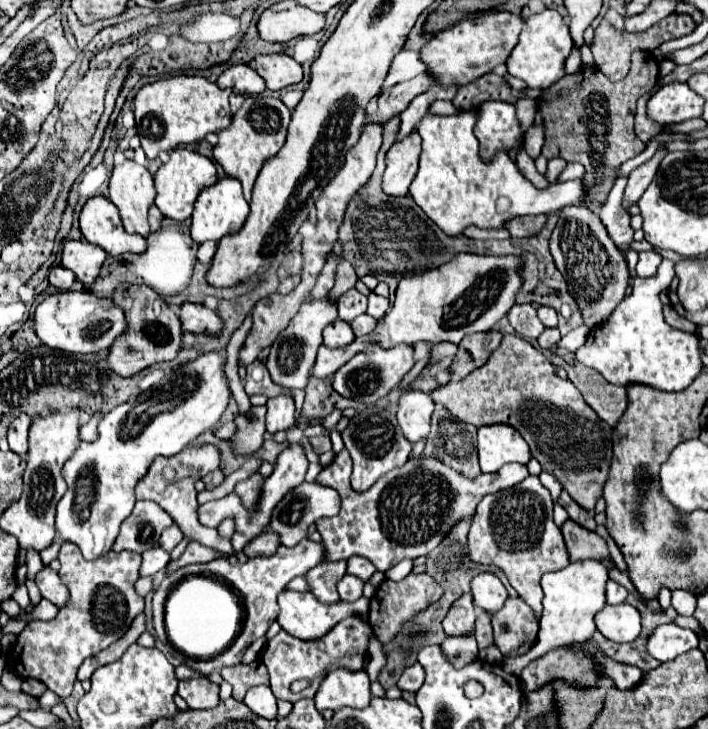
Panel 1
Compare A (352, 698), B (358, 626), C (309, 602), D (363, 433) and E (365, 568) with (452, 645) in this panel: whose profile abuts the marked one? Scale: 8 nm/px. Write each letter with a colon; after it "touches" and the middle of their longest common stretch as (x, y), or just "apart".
A: apart
B: apart
C: apart
D: apart
E: apart

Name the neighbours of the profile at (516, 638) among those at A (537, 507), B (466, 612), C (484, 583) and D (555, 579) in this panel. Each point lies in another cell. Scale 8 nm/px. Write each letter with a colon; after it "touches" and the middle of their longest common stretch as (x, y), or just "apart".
A: touches (528, 605)
B: apart
C: touches (501, 608)
D: touches (533, 644)

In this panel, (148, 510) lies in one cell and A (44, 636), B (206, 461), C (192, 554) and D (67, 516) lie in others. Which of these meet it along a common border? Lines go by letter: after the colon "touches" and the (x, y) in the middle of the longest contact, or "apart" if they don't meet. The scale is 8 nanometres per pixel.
A: touches (126, 550)
B: touches (159, 507)
C: apart
D: touches (121, 524)

